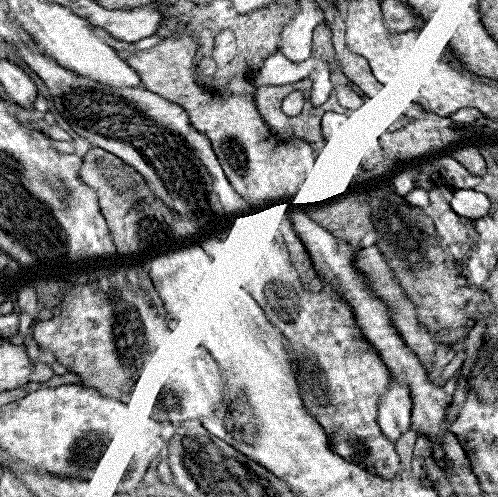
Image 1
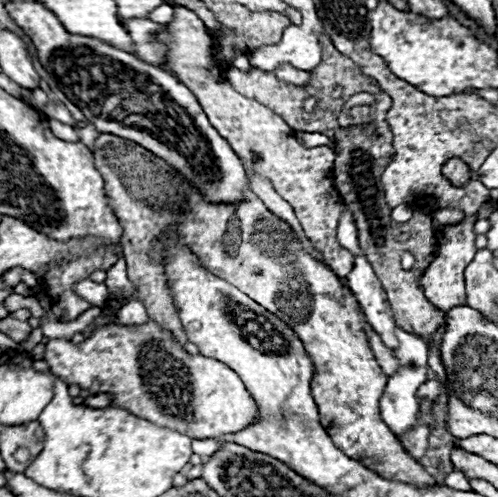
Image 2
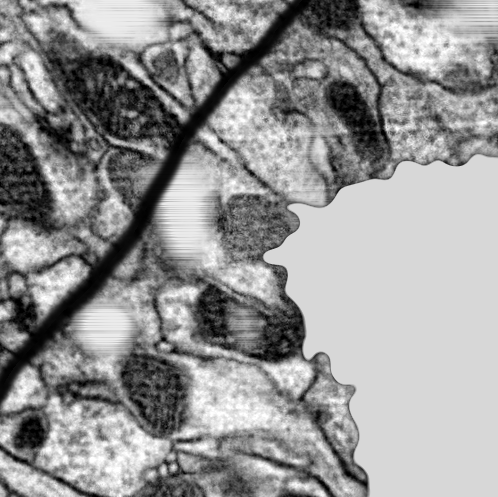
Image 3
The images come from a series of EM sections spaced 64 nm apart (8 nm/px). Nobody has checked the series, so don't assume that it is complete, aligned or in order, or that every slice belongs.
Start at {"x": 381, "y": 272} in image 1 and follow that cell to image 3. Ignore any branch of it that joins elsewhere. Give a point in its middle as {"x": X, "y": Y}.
{"x": 252, "y": 116}

